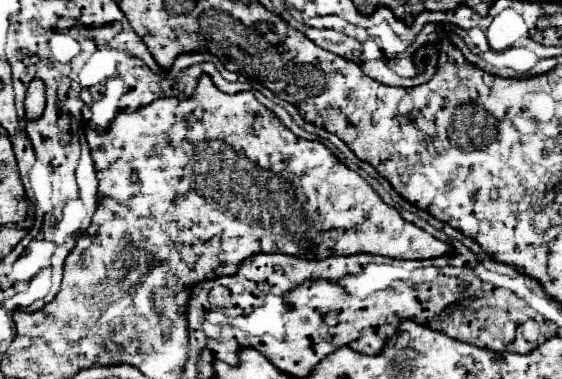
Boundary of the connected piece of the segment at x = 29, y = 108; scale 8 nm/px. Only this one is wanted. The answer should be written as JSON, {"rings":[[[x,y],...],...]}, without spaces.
{"rings":[[[33,79],[29,83],[27,97],[25,97],[25,113],[27,113],[27,119],[41,117],[43,109],[45,109],[45,83],[41,79]]]}

